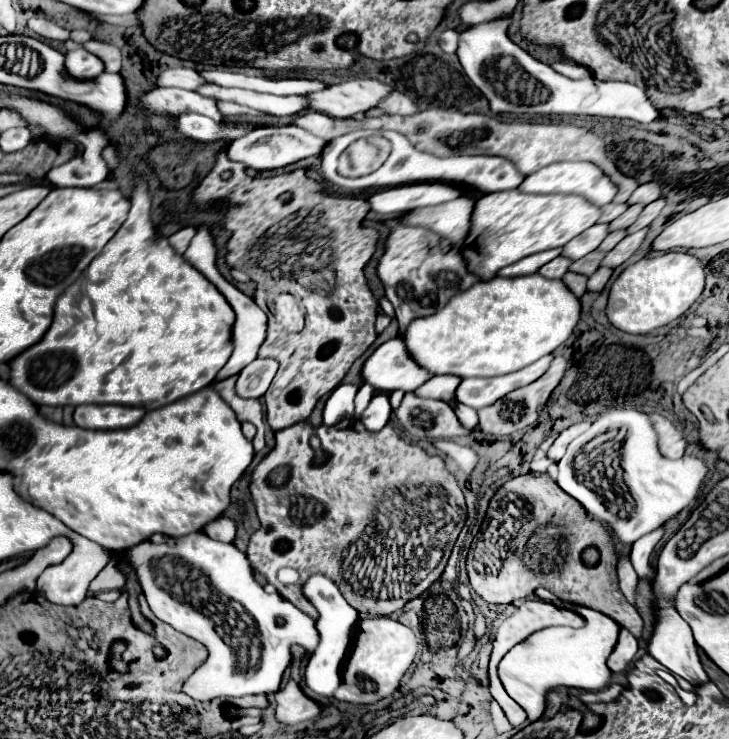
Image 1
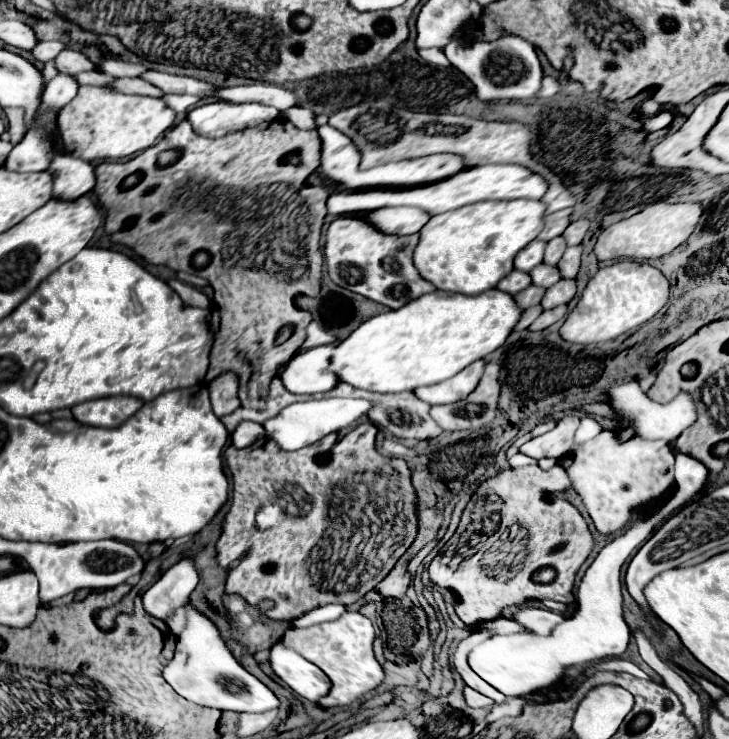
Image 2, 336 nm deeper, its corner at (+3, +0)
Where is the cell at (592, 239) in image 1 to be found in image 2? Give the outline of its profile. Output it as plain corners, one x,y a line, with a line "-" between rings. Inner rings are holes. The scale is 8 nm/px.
533,241
533,243
529,243
529,245
523,247
523,249
519,251
519,255
513,259
513,267
519,269
519,271
529,273
533,267
537,267
537,265
543,261
543,249
545,249
545,243
543,243
543,241

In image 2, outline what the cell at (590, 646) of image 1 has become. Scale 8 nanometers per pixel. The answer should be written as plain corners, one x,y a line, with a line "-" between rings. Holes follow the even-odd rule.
675,453
675,483
677,491
673,497
657,509
649,519
633,523
627,531
617,535
609,545
605,545
591,567
587,569
579,589
577,589
577,611
573,617
565,619
561,625
555,627
553,635
505,635
505,637
491,637
479,643
469,653
469,667
497,691
507,697
525,697
541,687
547,687
557,677
561,677
567,667
581,665
581,663
595,663
605,657
619,657
625,653
631,629
623,619
623,599
621,599
621,565
627,557
641,547
647,537
663,523
675,509
685,505
705,483
707,467
689,455

